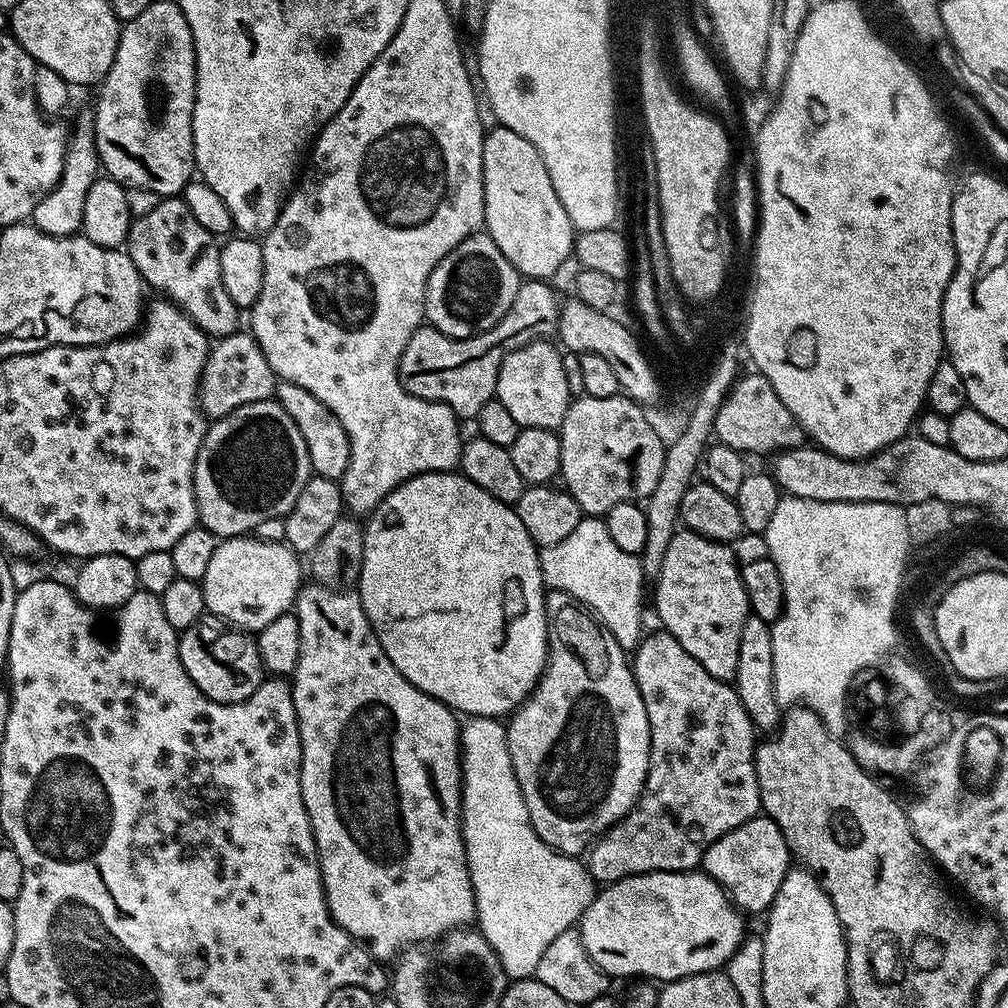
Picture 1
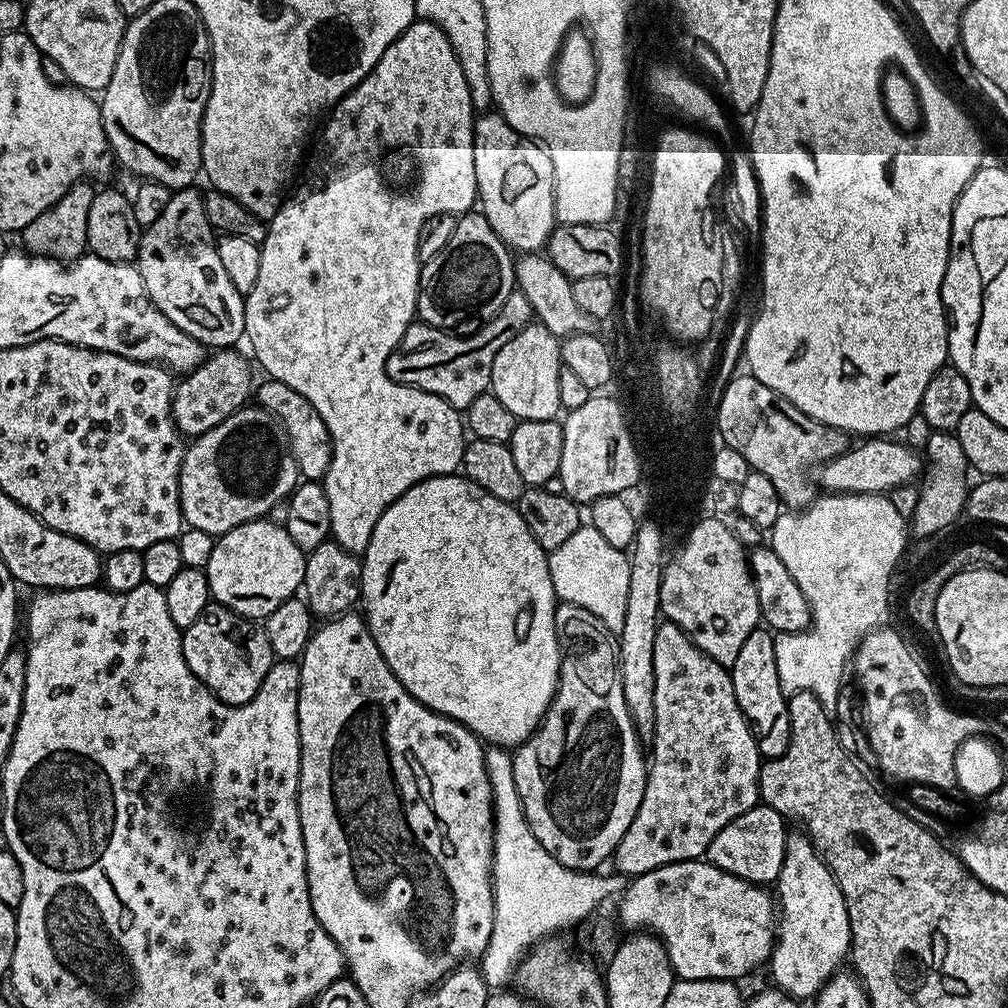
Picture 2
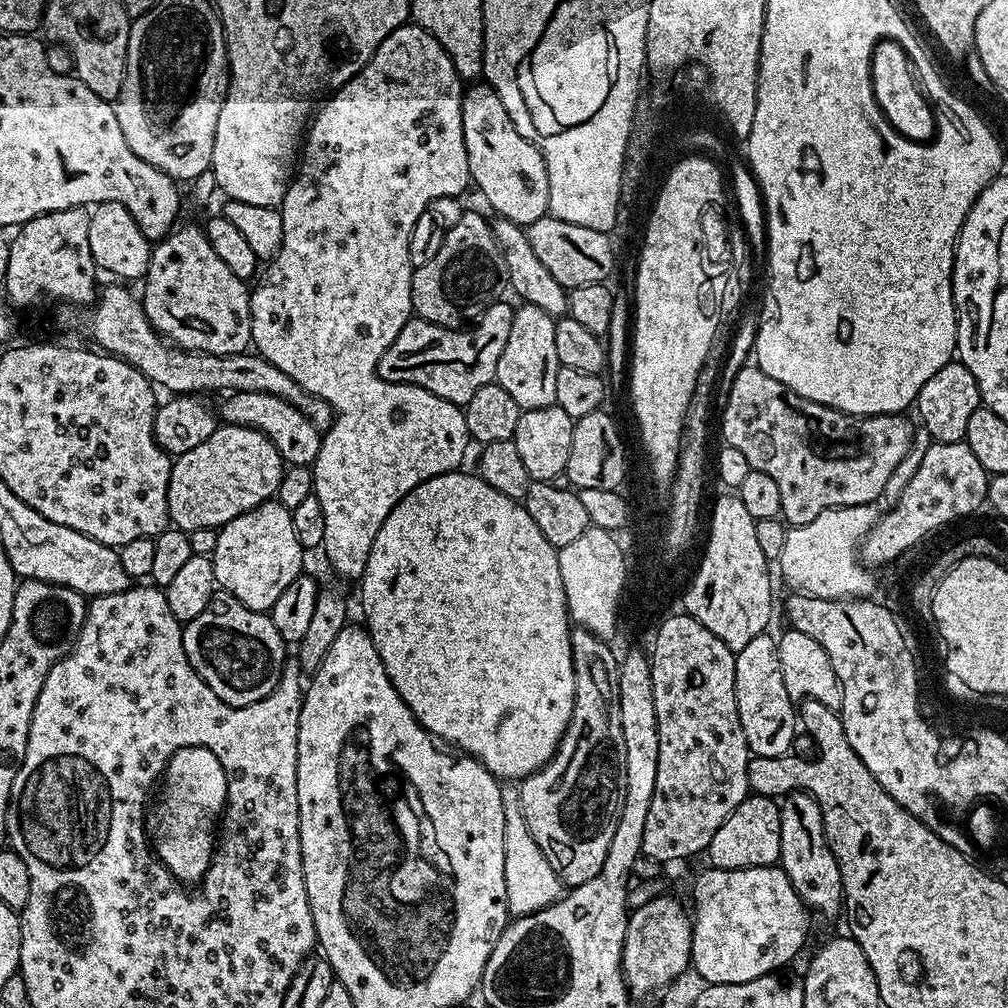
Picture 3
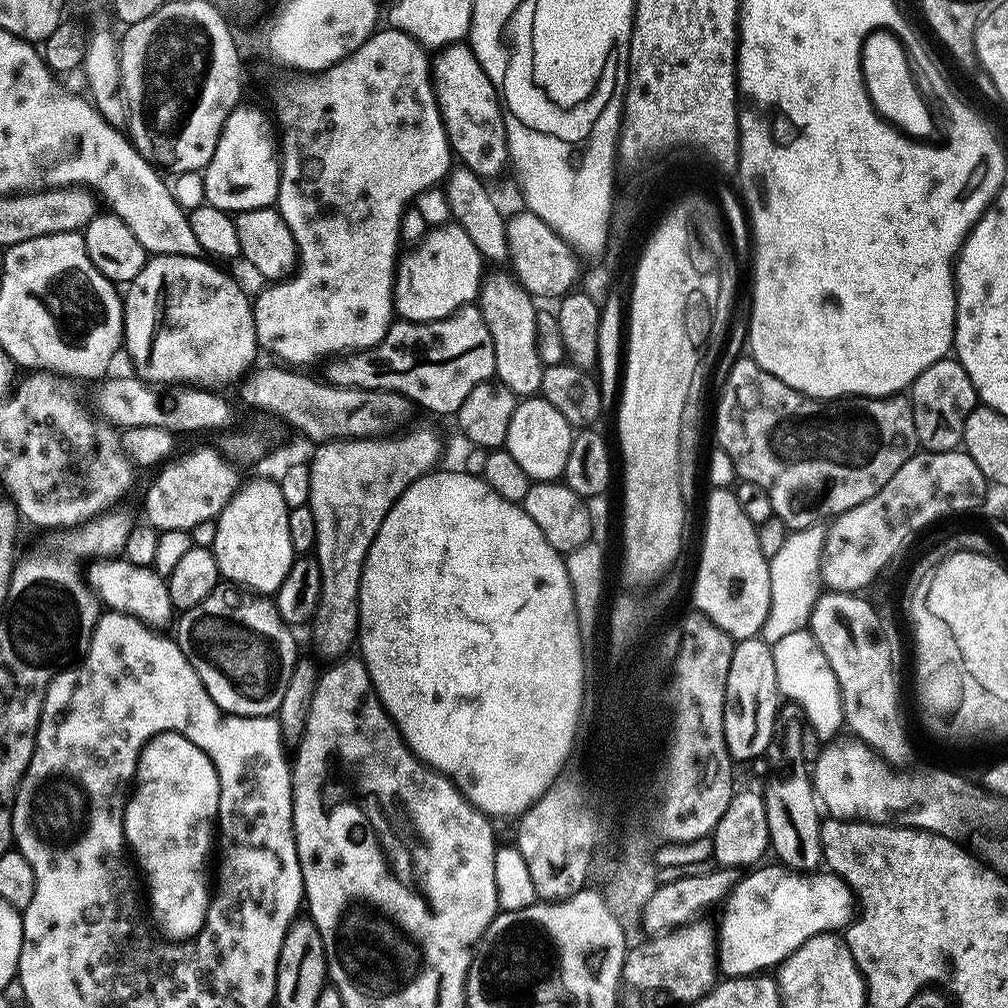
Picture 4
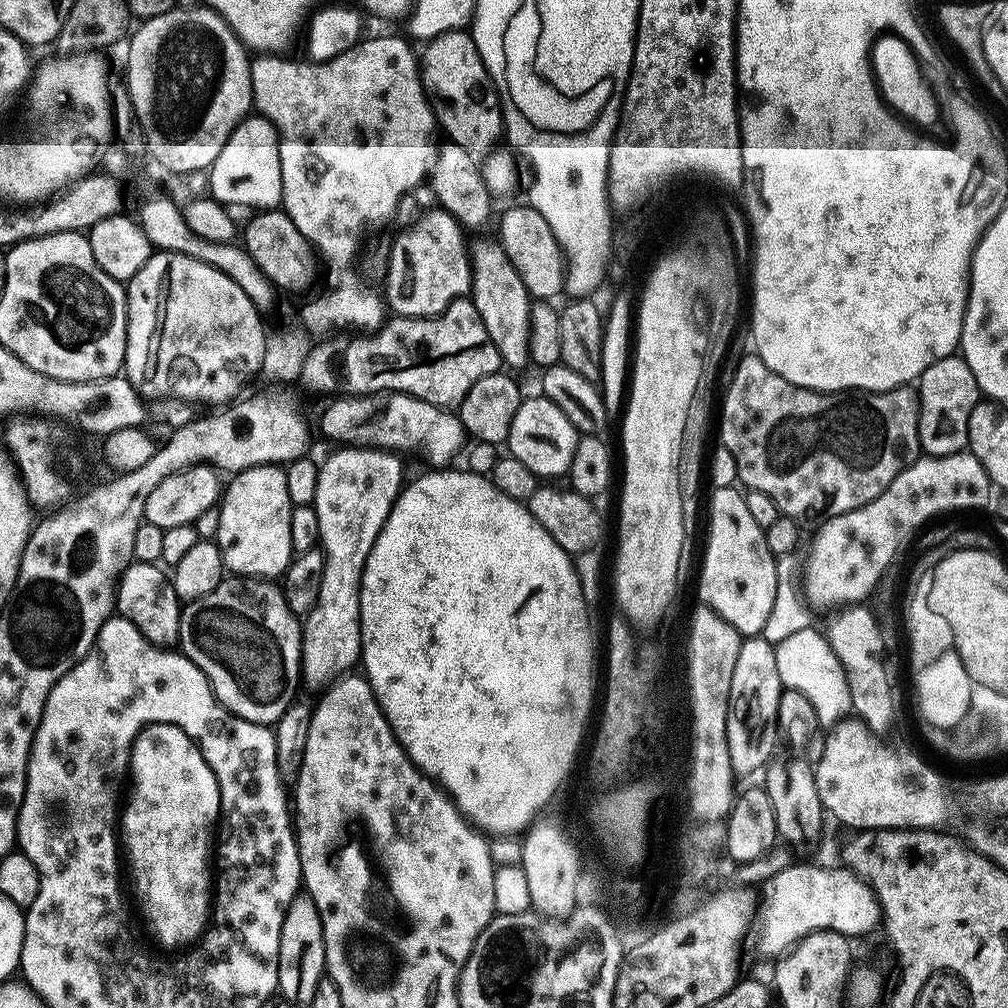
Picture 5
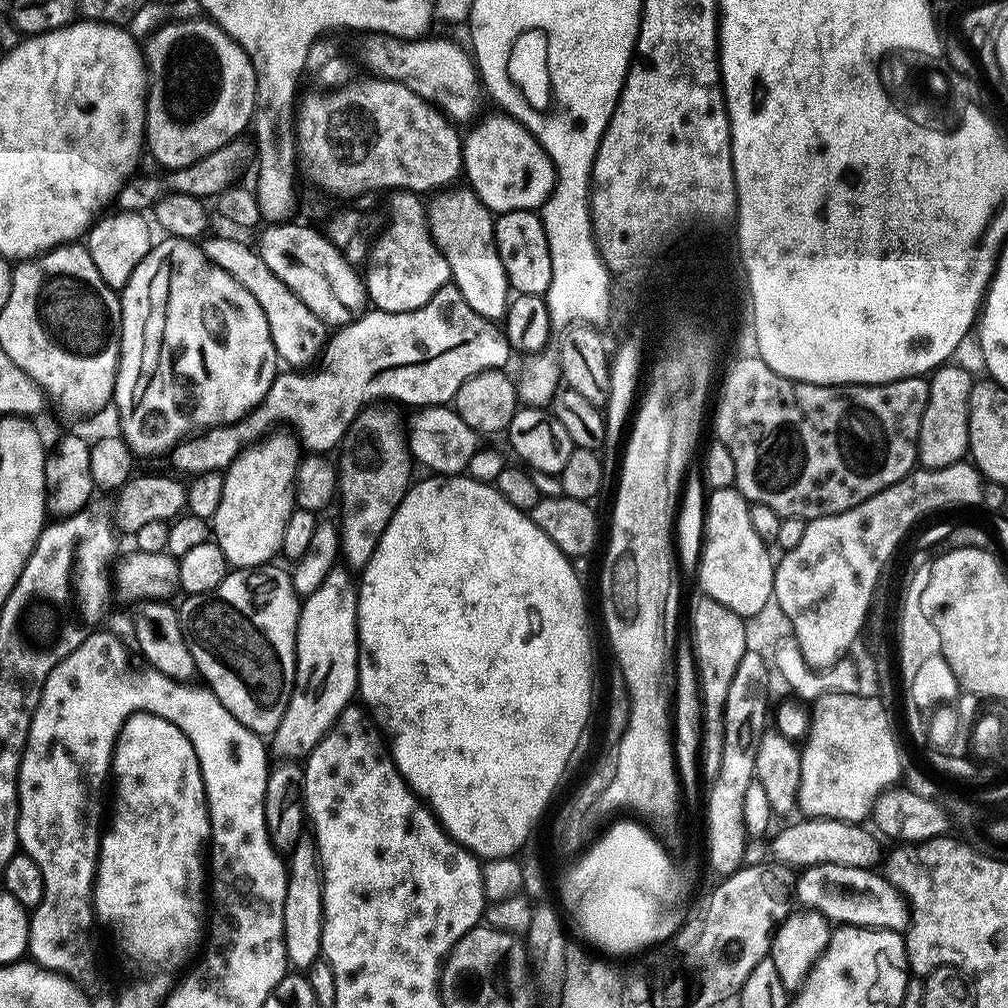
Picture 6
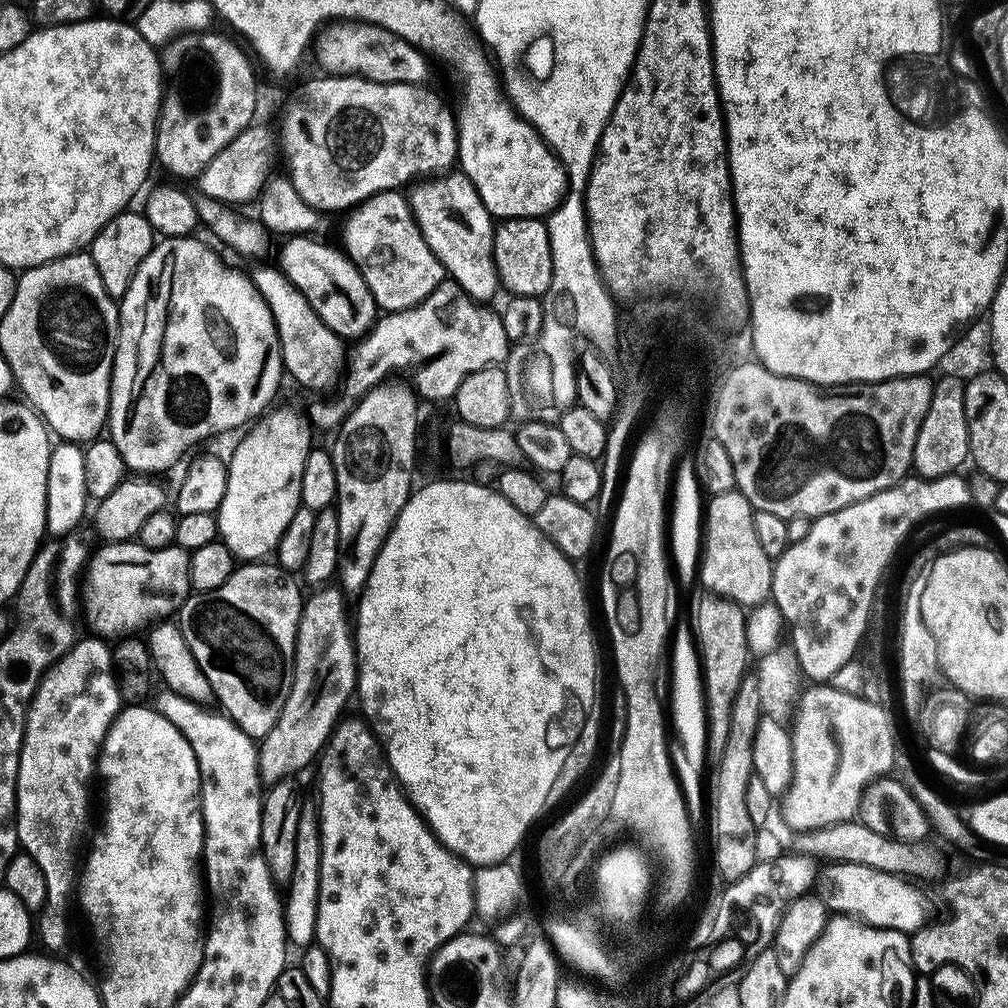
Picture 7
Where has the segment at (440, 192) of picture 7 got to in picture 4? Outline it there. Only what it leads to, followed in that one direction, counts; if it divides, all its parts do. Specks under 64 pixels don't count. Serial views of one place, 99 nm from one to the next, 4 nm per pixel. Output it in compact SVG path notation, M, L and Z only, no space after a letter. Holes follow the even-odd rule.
M504 270L485 275L480 287L478 307L484 315L486 326L494 342L495 379L504 384L517 398L532 398L539 393L542 374L546 365L540 361L536 345L537 301L520 284L519 280L509 277Z

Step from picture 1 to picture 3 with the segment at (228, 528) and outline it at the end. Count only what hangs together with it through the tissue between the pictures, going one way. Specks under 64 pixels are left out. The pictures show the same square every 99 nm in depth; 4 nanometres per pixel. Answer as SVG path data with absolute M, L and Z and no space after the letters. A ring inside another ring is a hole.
M224 424L217 427L216 432L202 442L202 446L194 446L194 450L173 459L168 483L168 519L186 533L199 528L223 529L223 524L239 521L251 508L259 508L271 501L277 495L285 469L284 459L278 454L274 442L270 442L261 429Z

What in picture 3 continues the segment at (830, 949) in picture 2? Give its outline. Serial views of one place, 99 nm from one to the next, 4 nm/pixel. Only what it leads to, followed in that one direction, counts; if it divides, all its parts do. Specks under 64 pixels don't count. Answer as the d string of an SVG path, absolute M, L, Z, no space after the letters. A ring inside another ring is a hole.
M803 790L789 792L779 801L779 805L779 867L783 868L790 878L805 908L813 913L821 912L824 916L832 916L839 908L841 911L844 887L842 886L842 874L838 870L838 862L830 850L828 839L824 836L822 810L813 796Z

